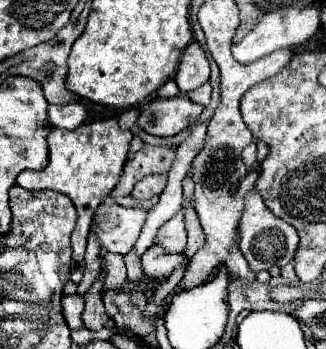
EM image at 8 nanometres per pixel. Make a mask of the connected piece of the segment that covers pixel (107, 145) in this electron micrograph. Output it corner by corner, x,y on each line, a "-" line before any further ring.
116,118
98,120
82,124
76,130
62,130
54,128
48,136
48,148
50,148
50,162
42,172
26,170
18,176
18,186
26,190
44,190
52,188
56,192
66,194
72,204
78,210
78,222
72,234
72,274
70,280
78,284
82,280
84,272
84,250
86,250
86,238
90,232
90,222
94,216
94,210
100,206
102,198
112,192
112,188
118,184
118,178
122,174
124,162
128,158
128,148
132,142
132,132
122,130
118,126

